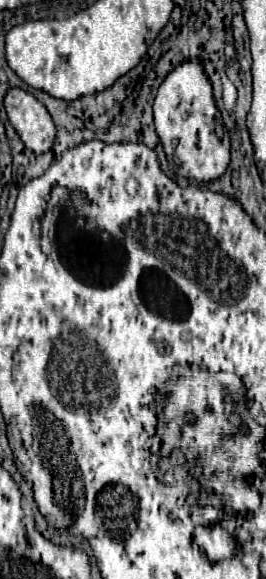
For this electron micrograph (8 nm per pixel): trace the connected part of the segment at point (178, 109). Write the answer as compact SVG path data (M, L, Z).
M202 62L176 66L162 82L154 100L154 126L166 154L178 154L190 180L214 182L230 164L230 138L216 136L218 110L212 100L212 86L202 70Z

